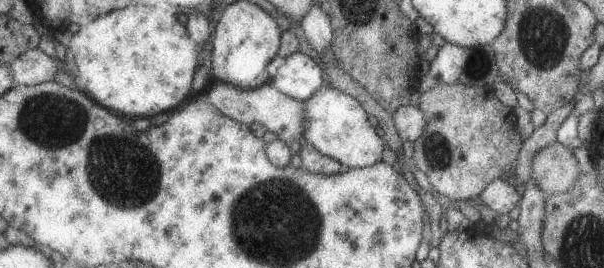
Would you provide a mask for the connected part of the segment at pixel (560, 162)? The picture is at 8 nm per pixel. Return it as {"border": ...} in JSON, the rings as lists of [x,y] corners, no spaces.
{"border":[[[558,141],[531,157],[530,180],[546,196],[568,191],[579,175],[578,161],[571,149]]]}

